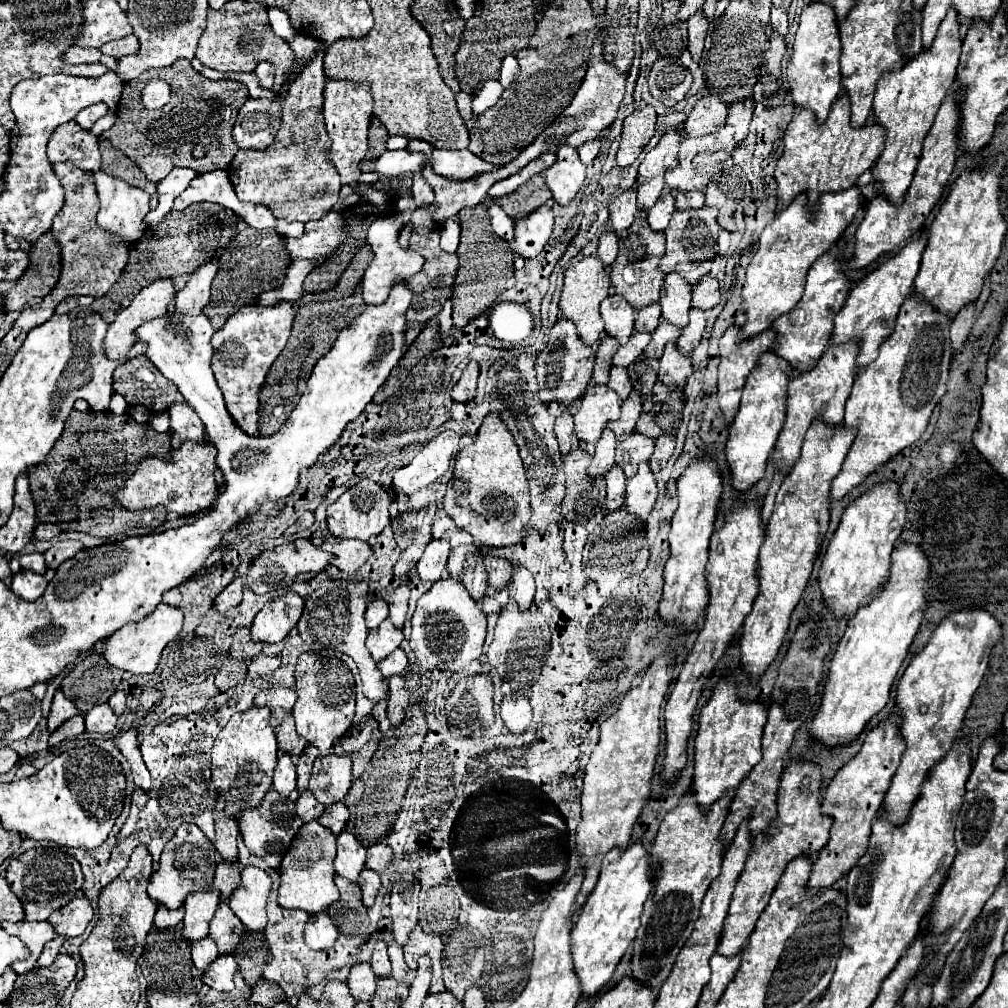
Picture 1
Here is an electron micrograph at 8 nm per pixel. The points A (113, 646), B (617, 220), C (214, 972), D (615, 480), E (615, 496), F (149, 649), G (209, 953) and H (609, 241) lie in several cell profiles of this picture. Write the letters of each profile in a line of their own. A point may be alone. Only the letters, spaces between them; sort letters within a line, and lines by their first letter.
A F
B
C
D E
G
H

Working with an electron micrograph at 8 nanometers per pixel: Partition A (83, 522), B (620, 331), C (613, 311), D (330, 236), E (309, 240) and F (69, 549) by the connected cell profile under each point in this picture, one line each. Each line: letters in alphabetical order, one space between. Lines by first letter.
A
B C
D E
F

